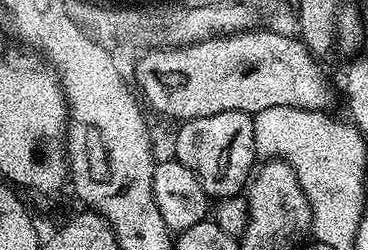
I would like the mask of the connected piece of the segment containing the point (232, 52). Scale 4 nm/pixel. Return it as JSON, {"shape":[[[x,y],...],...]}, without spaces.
{"shape":[[[249,29],[184,46],[144,51],[136,66],[134,86],[143,105],[164,118],[187,120],[231,110],[254,116],[271,106],[327,111],[332,102],[324,70],[316,63],[319,61],[299,37],[291,38],[288,32]]]}

